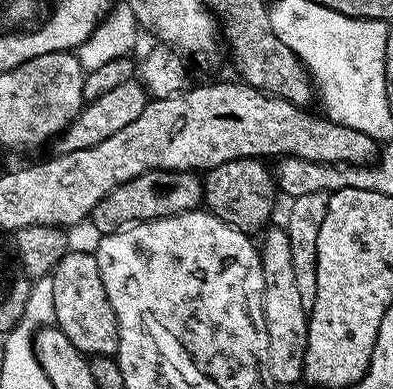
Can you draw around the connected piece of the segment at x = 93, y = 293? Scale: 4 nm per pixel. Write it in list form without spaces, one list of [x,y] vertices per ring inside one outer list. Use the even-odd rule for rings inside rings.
[[[69,251],[56,266],[51,276],[55,283],[55,325],[71,339],[79,352],[90,358],[110,357],[119,347],[117,313],[107,299],[103,279],[99,275],[99,263],[92,252],[74,253]]]

